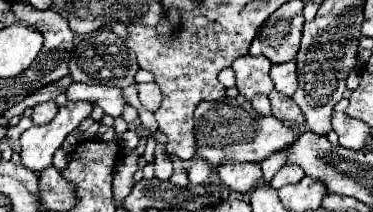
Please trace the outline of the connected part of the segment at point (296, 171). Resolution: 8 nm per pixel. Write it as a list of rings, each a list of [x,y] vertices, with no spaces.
[[[286,164],[286,166],[282,166],[282,168],[276,172],[276,176],[270,180],[270,184],[272,184],[274,188],[282,188],[282,186],[286,186],[286,184],[298,184],[302,178],[304,178],[304,170],[302,170],[300,166],[296,166],[296,164]]]

